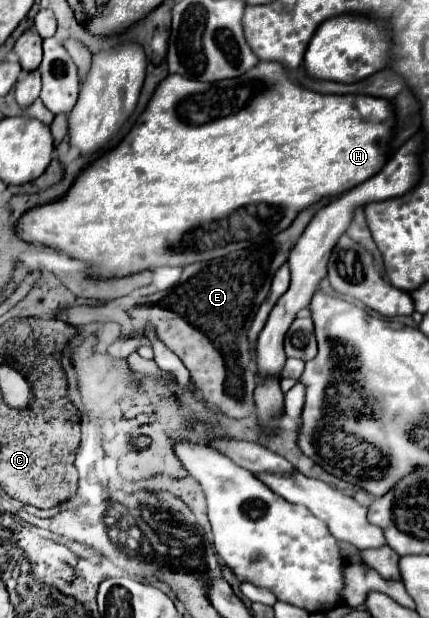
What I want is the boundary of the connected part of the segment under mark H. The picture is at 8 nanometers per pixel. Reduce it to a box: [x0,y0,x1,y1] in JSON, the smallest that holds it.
[16,62,394,280]

